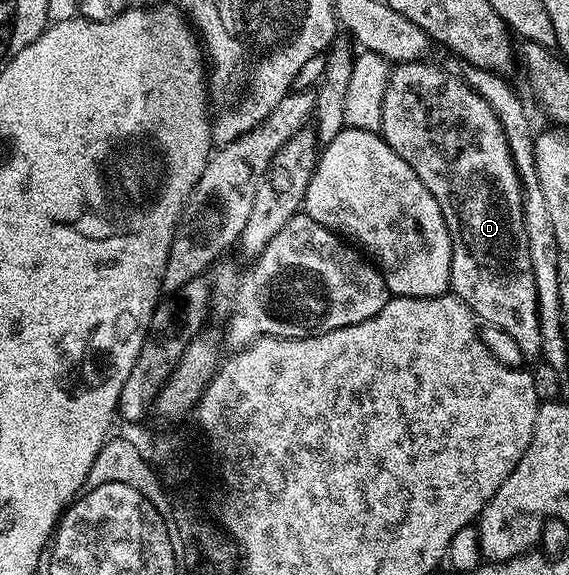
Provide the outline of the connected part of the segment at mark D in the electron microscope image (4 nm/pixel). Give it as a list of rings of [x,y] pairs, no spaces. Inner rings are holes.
[[[430,59],[410,60],[404,64],[395,64],[391,69],[391,77],[385,90],[385,102],[381,106],[381,122],[383,123],[381,135],[385,143],[393,149],[421,178],[425,190],[437,198],[437,206],[441,206],[441,218],[445,218],[445,226],[449,230],[451,239],[451,287],[450,291],[459,296],[471,307],[471,311],[484,325],[492,324],[495,328],[500,328],[521,351],[527,356],[538,357],[543,350],[541,340],[541,326],[539,325],[539,307],[537,306],[537,282],[533,282],[533,262],[529,262],[529,242],[525,234],[525,222],[523,221],[523,187],[519,181],[517,170],[513,166],[513,158],[509,150],[509,142],[505,138],[505,130],[493,114],[489,102],[481,98],[468,86],[458,75],[450,76],[439,64],[430,64]]]

